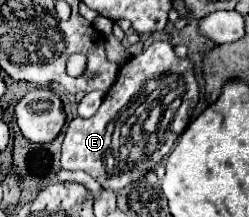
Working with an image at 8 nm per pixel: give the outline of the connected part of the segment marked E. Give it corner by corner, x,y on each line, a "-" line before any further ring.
152,42
120,68
116,84
108,90
96,116
88,120
74,118
66,126
62,168
84,170
104,188
120,192
144,172
150,172
172,150
192,120
198,96
192,62
178,58
168,42

